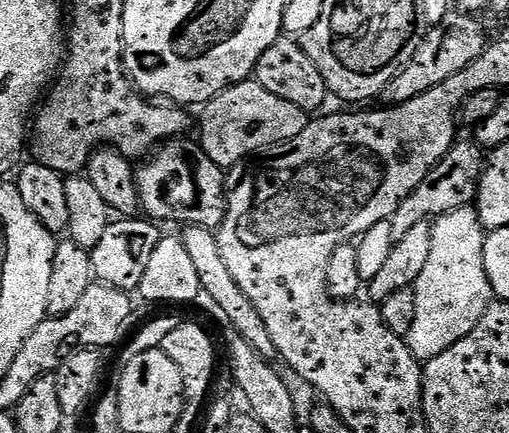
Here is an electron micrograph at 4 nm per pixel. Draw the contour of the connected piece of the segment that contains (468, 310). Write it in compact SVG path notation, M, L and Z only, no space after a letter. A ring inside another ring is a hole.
M474 206L458 208L446 212L444 216L434 217L431 224L431 245L429 258L425 261L425 270L421 270L421 278L413 286L417 298L417 315L413 318L413 326L406 334L409 350L416 360L426 362L437 358L437 354L445 354L453 342L461 342L465 334L469 334L481 322L485 310L493 303L493 280L485 266L483 242L485 229L479 211Z

